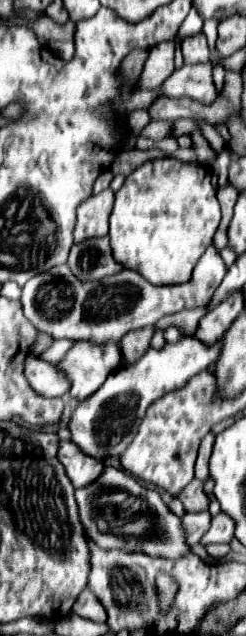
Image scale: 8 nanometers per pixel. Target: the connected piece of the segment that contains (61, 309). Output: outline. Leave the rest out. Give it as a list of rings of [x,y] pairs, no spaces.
[[[213,243],[207,247],[203,257],[199,257],[191,281],[183,285],[151,285],[131,269],[123,269],[121,273],[101,281],[81,283],[67,265],[59,265],[29,279],[23,287],[21,303],[25,317],[53,339],[89,339],[95,343],[107,343],[119,341],[125,333],[143,325],[153,325],[169,313],[207,305],[225,271],[225,261]]]

